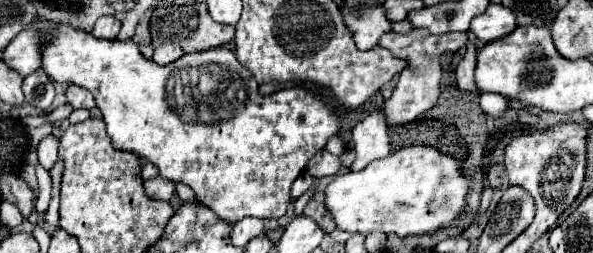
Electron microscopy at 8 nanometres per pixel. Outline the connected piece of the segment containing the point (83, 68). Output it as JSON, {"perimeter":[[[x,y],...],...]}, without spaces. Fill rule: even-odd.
{"perimeter":[[[42,18],[32,20],[28,28],[42,40],[42,70],[54,82],[76,84],[92,92],[118,150],[134,150],[152,162],[162,178],[188,184],[202,204],[228,222],[247,216],[278,219],[285,215],[292,202],[292,182],[304,172],[312,154],[340,130],[336,114],[304,88],[260,96],[248,70],[224,46],[184,54],[176,62],[158,66],[144,58],[132,40],[100,40],[90,32]],[[190,66],[220,66],[234,78],[228,80],[230,86],[220,82],[216,92],[204,96],[210,98],[210,108],[200,100],[188,102],[194,94],[184,94],[170,82]]]}

